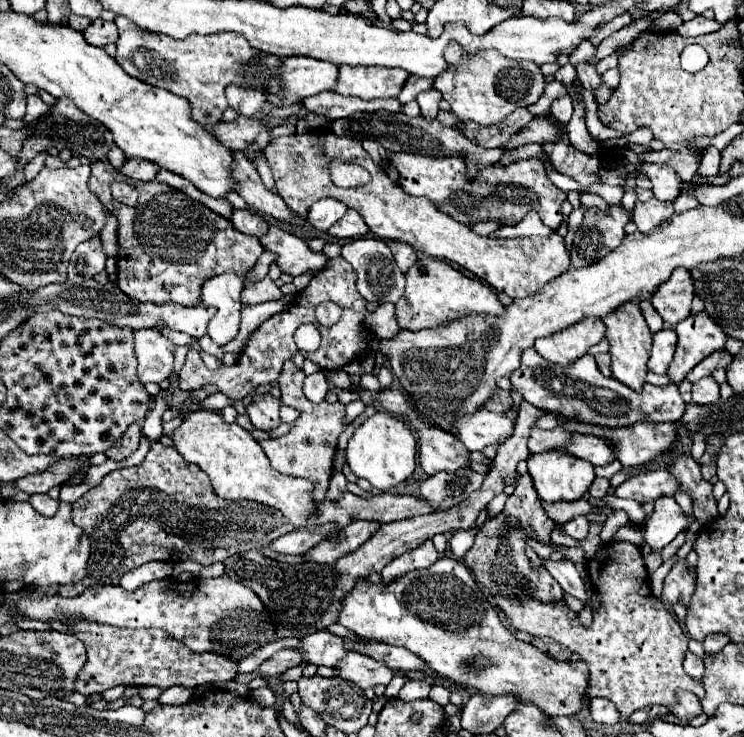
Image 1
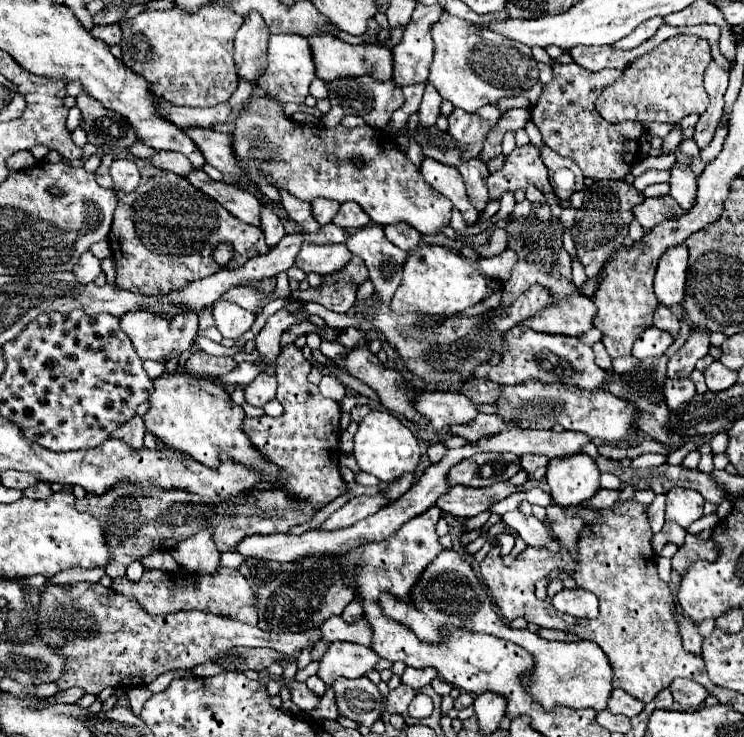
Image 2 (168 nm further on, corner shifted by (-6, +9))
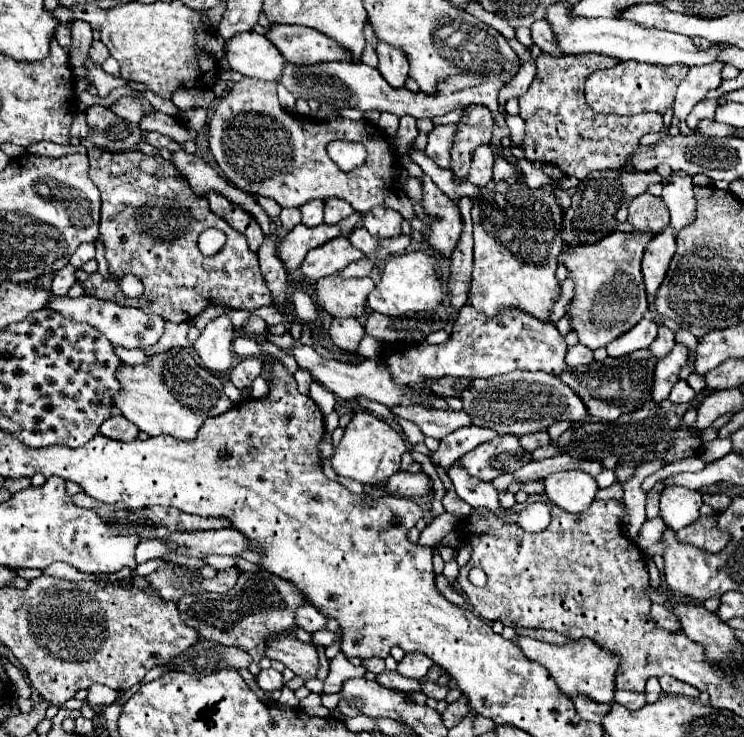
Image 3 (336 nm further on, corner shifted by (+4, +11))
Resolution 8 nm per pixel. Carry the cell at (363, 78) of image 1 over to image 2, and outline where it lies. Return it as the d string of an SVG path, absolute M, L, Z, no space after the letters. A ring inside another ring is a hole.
M329 34L315 36L309 40L313 58L315 58L315 68L317 68L317 78L325 82L333 82L339 78L357 78L357 76L371 76L377 82L391 82L393 80L393 54L389 48L379 46L379 44L347 44L339 38L333 38Z

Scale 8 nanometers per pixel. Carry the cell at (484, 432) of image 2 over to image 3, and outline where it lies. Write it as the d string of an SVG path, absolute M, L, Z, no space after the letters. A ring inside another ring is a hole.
M395 406L391 412L399 418L411 420L419 426L425 436L433 436L437 440L445 438L449 432L469 426L469 416L465 412L455 410L427 410L421 406Z

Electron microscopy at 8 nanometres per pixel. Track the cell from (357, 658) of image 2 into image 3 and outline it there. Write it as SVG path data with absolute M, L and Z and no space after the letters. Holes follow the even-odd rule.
M283 632L279 636L269 638L265 642L265 656L269 660L279 660L303 680L315 678L319 668L315 644L303 644L291 632Z

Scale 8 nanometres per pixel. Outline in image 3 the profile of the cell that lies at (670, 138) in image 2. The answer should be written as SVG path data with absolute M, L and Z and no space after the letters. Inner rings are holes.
M709 64L709 66L699 66L691 68L685 80L681 80L675 96L675 120L685 120L687 114L693 110L697 102L701 102L709 90L719 88L721 84L721 68L723 64Z

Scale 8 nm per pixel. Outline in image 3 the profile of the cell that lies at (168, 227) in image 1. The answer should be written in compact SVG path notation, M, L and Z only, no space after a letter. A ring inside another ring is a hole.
M89 148L89 178L101 192L101 240L105 242L105 260L109 264L109 278L105 278L99 272L87 274L82 269L76 272L77 280L81 282L85 294L101 298L101 300L113 300L121 306L137 306L143 312L157 312L169 322L191 322L195 316L199 316L209 306L229 306L237 310L255 310L261 306L271 304L269 288L259 272L257 254L249 250L247 240L241 232L231 228L225 220L215 216L209 210L209 202L205 198L193 196L193 190L189 188L189 182L181 172L175 168L173 162L163 160L161 156L149 156L137 150L129 152L105 152L99 148ZM205 228L219 228L225 232L227 242L223 250L215 256L203 256L197 252L197 238ZM133 274L137 276L145 292L139 298L127 298L117 282L117 278Z

